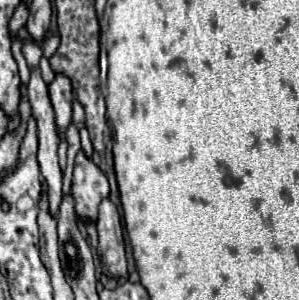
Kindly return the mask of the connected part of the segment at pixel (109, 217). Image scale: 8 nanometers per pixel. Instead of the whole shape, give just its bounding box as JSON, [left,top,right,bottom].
[97,198,127,278]

